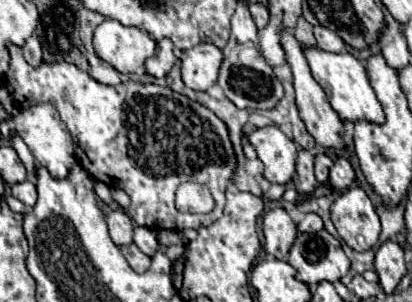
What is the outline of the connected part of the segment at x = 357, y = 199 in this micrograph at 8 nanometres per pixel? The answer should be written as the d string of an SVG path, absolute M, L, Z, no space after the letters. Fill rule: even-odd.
M360 187L344 191L330 207L332 223L338 235L354 251L368 251L378 241L380 219L372 201Z

